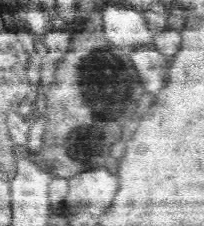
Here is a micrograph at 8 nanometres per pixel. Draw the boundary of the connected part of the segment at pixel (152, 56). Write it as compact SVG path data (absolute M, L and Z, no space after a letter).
M154 46L131 53L130 60L136 69L140 86L144 86L146 94L158 92L166 86L168 60L158 53Z

